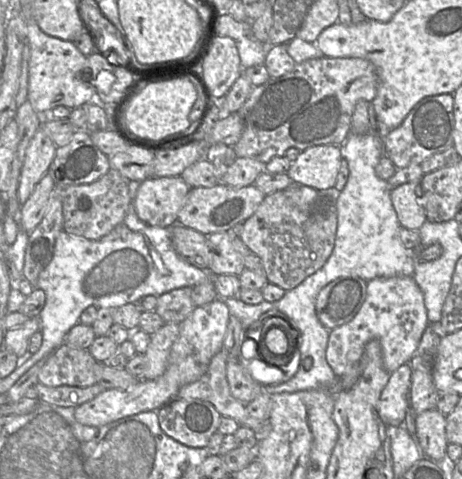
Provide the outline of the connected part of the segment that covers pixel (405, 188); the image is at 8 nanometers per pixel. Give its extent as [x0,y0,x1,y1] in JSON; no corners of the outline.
[391,180,427,230]

